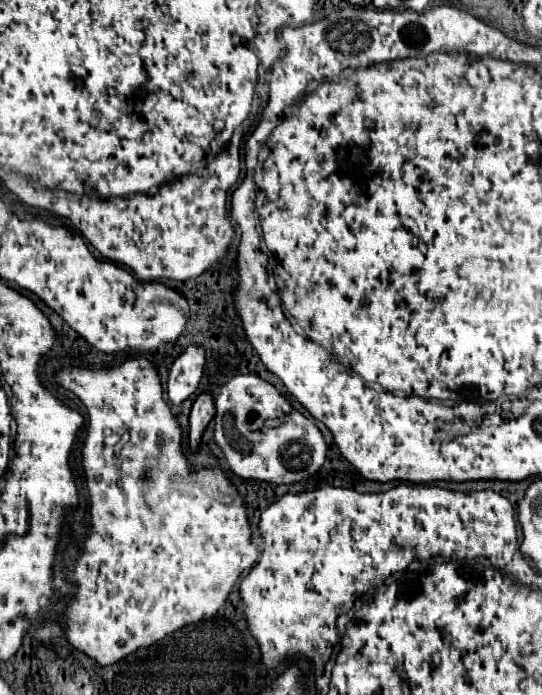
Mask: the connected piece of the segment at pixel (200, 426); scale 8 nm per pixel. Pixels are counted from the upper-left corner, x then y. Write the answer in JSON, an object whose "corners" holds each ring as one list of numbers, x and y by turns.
{"corners":[[200,394,198,400,196,400,194,406,192,406,192,412,190,412,188,448,190,448,192,452,198,450,200,440,202,440,202,434,204,434,204,428,206,428,208,422,214,418,214,414,216,414,216,408,214,408,212,396,210,396,210,394]]}

